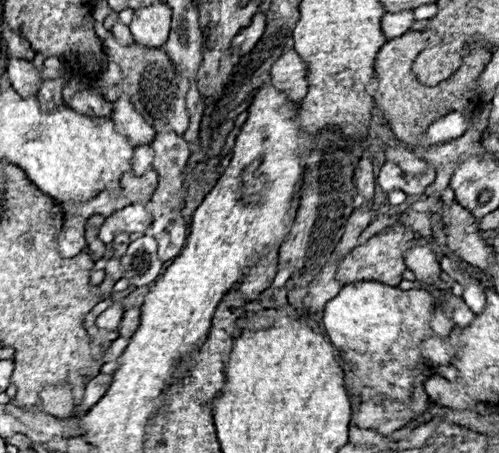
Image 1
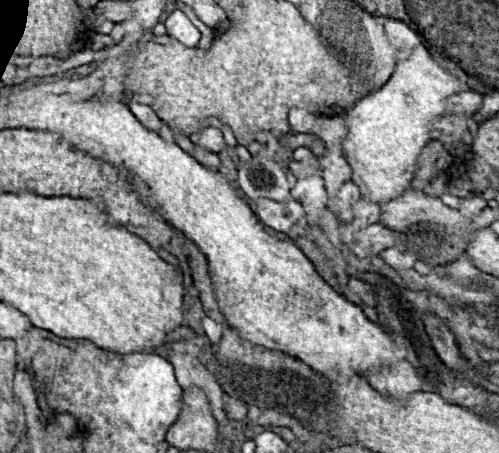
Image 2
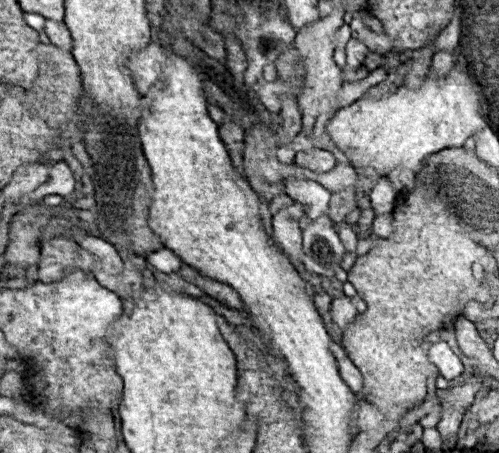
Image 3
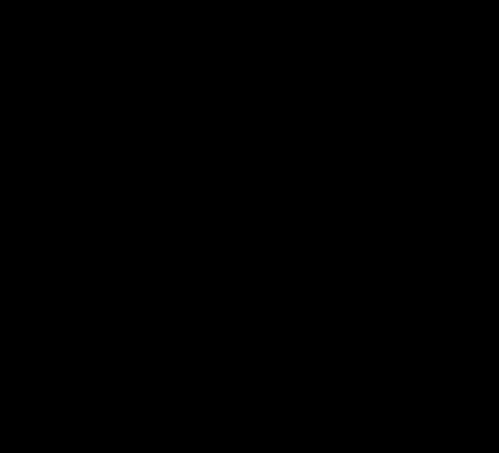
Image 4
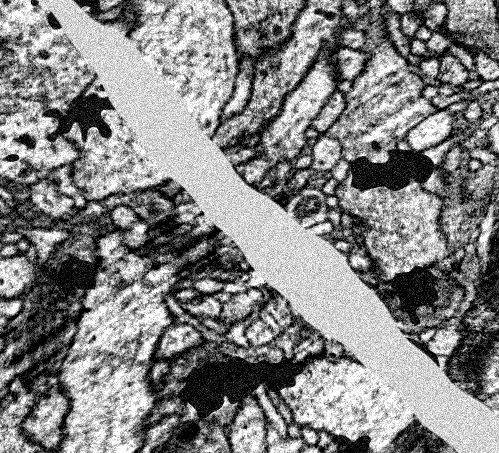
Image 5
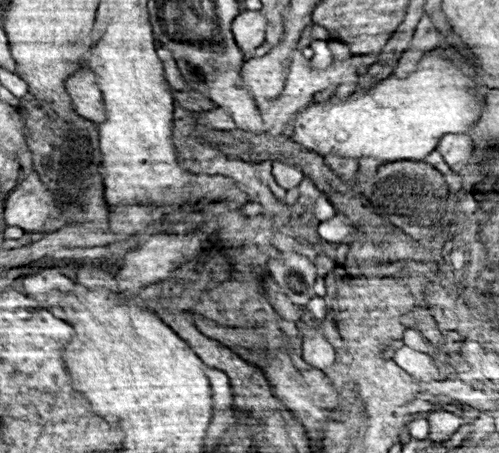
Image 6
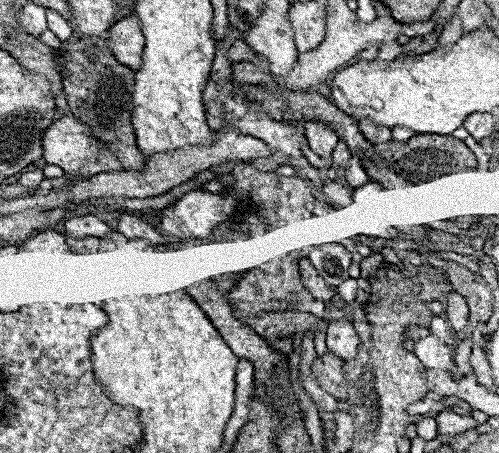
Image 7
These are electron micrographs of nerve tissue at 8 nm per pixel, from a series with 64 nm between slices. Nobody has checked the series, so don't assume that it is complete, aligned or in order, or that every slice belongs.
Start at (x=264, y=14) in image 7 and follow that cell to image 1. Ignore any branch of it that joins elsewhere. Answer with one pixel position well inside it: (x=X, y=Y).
(x=169, y=229)

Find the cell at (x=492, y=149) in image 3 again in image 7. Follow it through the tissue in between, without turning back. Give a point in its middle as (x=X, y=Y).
(x=478, y=124)

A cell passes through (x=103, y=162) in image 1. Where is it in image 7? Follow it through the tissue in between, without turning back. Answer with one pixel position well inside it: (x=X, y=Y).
(x=429, y=93)

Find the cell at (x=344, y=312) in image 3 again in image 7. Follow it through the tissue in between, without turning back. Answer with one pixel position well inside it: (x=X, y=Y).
(x=340, y=337)

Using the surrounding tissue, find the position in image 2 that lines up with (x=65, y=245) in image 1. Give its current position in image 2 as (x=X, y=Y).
(x=301, y=112)

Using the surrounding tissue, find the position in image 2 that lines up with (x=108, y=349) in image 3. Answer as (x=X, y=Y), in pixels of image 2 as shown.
(x=116, y=360)

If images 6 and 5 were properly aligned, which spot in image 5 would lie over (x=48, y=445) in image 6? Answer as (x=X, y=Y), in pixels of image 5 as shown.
(x=40, y=45)

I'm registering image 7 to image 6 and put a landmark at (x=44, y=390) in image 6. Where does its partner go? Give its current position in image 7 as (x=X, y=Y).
(x=65, y=376)

